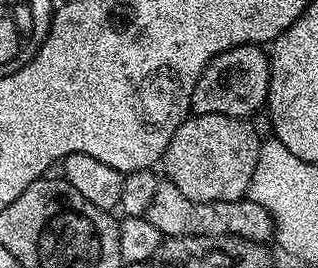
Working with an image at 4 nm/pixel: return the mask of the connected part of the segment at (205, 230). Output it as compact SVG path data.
M163 179L158 182L154 204L149 212L150 220L161 227L164 238L177 237L239 237L245 241L267 243L272 240L276 232L275 220L265 207L253 203L249 199L241 201L214 201L213 203L201 203L190 201L173 187L173 183Z

